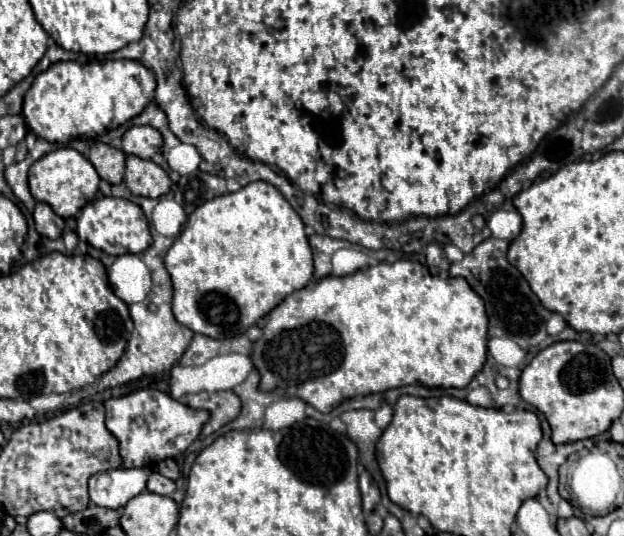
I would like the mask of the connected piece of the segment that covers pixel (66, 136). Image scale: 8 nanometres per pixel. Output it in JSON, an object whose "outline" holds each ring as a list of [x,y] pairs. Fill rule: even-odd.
{"outline":[[[62,61],[34,79],[24,97],[22,115],[34,135],[66,145],[78,137],[100,137],[134,119],[152,101],[154,89],[154,73],[138,61]]]}

